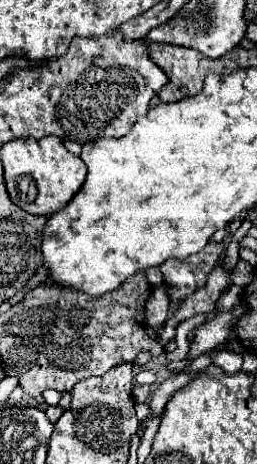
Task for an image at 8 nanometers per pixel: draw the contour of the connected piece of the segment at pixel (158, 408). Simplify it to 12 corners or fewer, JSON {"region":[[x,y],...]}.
{"region":[[178,372],[158,386],[150,406],[152,416],[162,414],[168,402],[190,380],[190,372]]}

